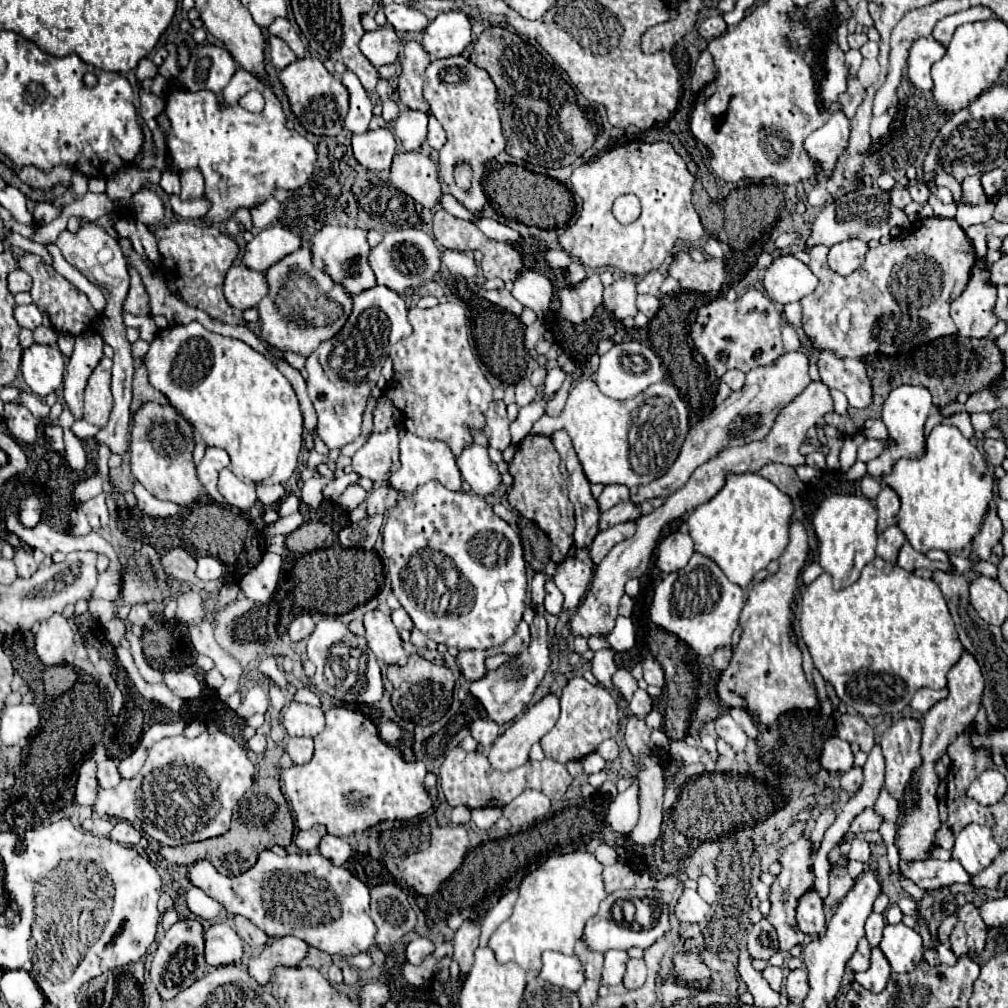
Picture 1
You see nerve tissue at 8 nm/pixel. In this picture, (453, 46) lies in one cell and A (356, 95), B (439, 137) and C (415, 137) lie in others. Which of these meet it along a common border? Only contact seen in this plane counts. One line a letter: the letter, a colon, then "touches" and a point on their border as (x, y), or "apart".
A: apart
B: apart
C: apart

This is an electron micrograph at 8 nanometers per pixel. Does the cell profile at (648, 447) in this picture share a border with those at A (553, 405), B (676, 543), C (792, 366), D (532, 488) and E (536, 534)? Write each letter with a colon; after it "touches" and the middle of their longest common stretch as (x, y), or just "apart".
A: touches (564, 404)
B: apart
C: touches (670, 466)
D: touches (539, 434)
E: apart

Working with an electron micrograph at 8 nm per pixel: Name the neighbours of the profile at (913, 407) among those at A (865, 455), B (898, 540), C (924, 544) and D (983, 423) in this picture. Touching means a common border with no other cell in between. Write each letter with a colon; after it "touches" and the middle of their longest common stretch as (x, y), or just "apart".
A: touches (881, 453)
B: apart
C: touches (906, 457)
D: apart

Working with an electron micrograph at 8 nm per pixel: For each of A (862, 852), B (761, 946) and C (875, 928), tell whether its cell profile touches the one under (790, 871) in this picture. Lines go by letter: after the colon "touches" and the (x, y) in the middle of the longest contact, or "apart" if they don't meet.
A: apart
B: touches (775, 930)
C: apart

